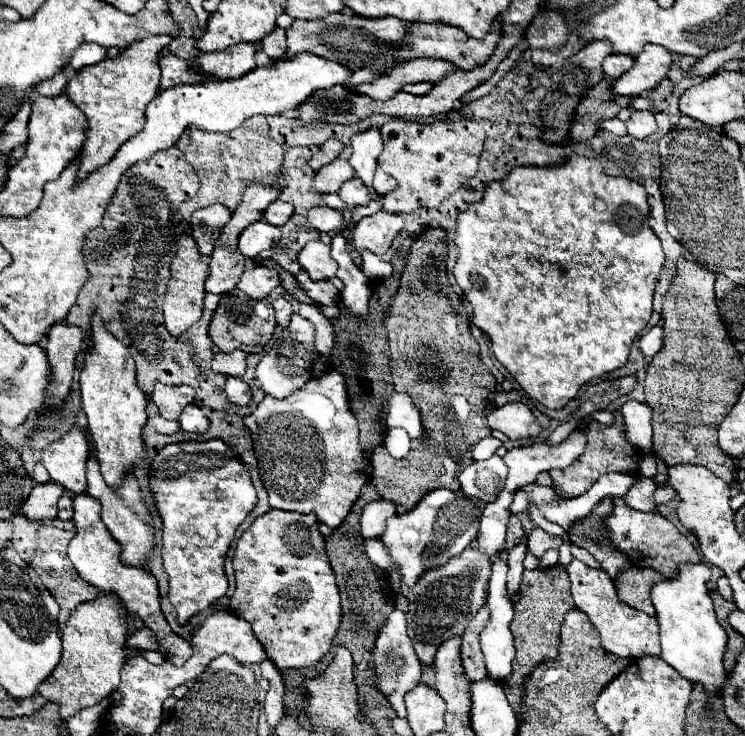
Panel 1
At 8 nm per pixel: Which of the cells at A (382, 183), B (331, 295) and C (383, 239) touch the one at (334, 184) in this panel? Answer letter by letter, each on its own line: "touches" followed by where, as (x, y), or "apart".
A: apart
B: apart
C: apart

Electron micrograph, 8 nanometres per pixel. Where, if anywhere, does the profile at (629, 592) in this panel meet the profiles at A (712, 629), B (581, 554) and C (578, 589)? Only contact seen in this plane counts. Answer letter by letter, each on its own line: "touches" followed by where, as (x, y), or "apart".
A: touches (650, 596)
B: apart
C: touches (626, 603)

